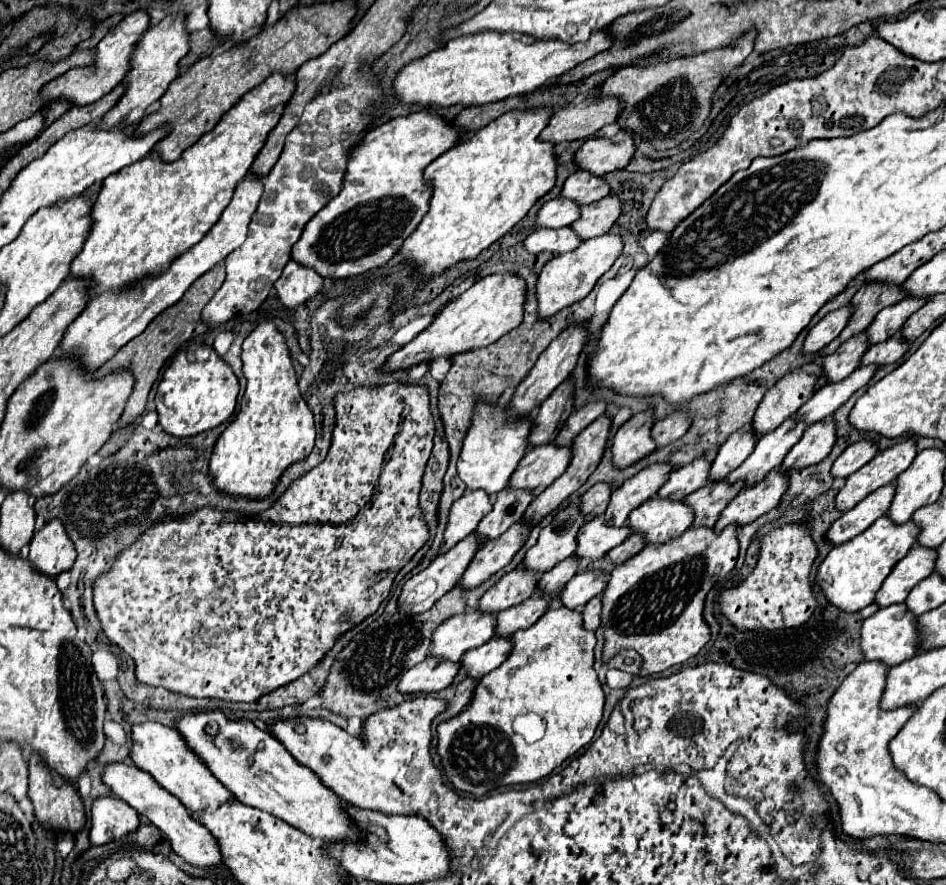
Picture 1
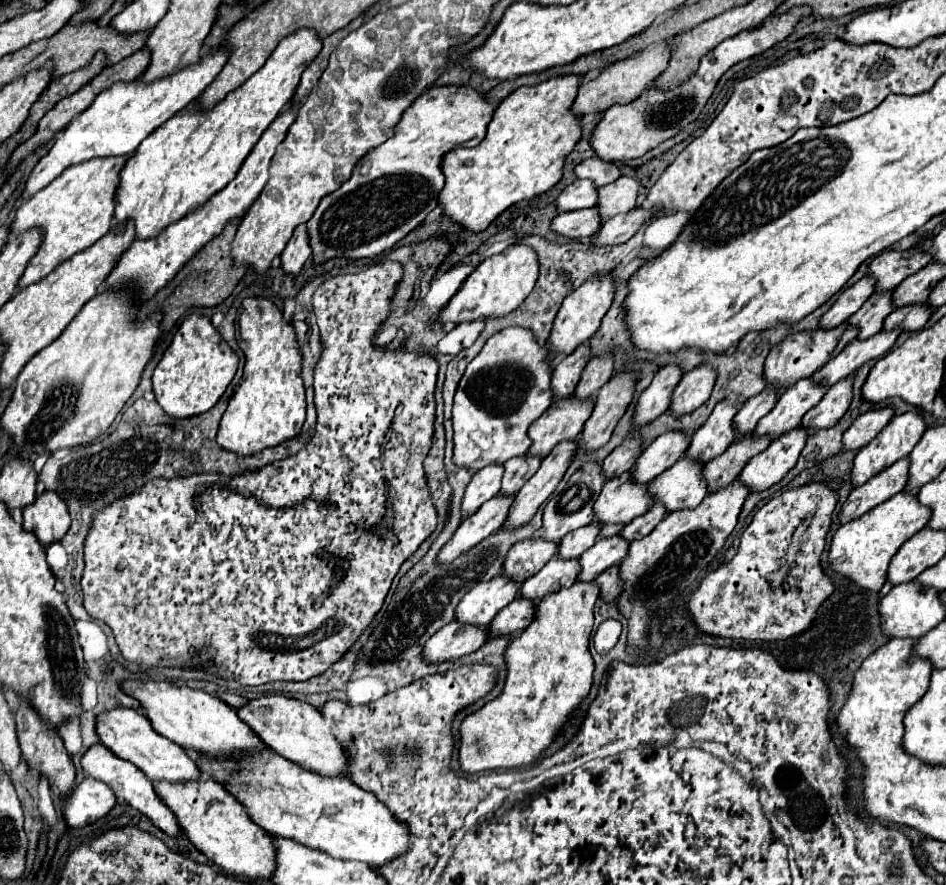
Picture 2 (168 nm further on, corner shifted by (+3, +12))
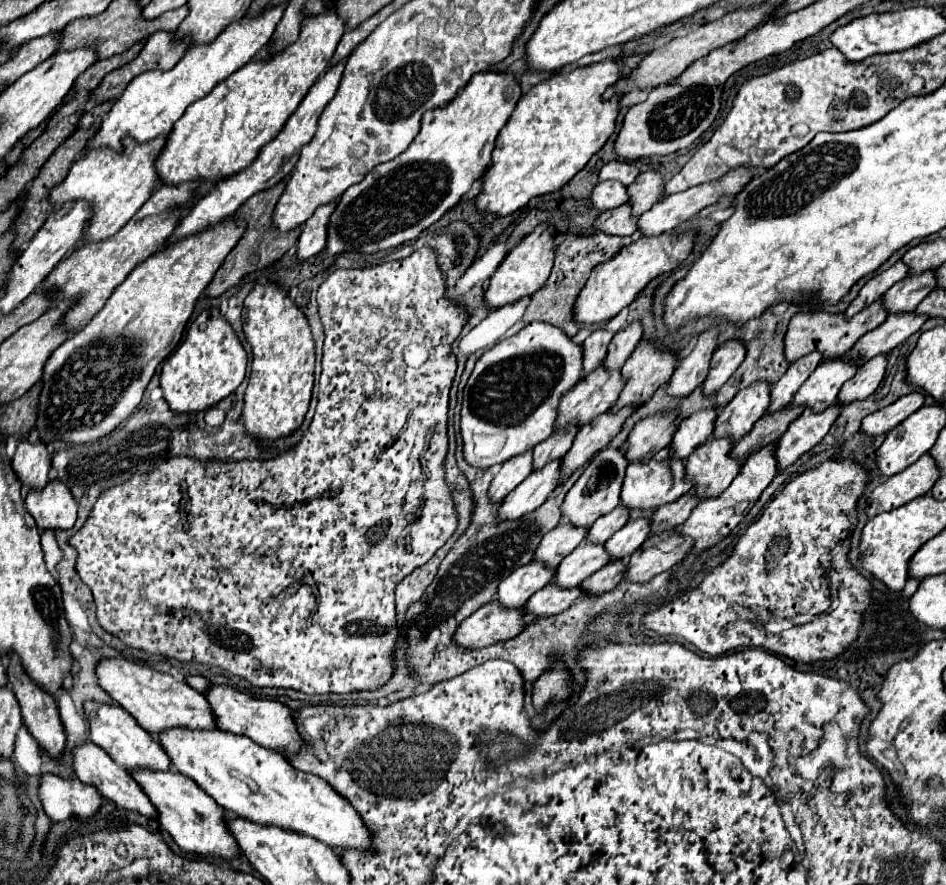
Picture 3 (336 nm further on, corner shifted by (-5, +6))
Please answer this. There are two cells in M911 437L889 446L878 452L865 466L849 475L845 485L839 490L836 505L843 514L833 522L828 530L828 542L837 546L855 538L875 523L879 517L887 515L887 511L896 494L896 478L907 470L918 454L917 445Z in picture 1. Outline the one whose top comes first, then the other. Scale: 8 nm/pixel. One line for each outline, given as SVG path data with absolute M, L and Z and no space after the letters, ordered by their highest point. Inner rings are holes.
M911 437L878 452L865 466L849 475L839 490L836 505L840 512L847 512L875 490L896 481L907 470L918 454Z
M893 481L863 498L851 510L843 512L828 530L828 542L834 546L844 544L867 530L875 520L887 515L895 494L896 481Z

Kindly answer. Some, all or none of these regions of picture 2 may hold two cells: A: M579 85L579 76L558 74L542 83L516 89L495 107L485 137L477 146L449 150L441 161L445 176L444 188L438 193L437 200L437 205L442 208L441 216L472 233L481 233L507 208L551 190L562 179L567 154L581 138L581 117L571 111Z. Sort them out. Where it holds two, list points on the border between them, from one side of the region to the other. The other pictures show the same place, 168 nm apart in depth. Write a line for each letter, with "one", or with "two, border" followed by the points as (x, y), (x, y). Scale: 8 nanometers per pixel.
A: one

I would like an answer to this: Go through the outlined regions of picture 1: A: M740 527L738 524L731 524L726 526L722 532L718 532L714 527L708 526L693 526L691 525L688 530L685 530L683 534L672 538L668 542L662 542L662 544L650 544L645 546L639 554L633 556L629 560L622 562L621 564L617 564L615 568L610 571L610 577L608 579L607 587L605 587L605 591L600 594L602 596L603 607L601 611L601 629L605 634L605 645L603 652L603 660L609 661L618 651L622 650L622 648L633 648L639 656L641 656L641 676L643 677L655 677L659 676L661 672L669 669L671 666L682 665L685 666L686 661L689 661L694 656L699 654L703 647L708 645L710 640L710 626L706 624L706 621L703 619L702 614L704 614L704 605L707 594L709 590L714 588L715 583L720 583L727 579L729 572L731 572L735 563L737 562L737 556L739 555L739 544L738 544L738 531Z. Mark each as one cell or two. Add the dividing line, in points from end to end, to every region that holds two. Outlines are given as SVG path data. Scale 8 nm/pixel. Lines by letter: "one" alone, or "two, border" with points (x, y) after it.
A: one

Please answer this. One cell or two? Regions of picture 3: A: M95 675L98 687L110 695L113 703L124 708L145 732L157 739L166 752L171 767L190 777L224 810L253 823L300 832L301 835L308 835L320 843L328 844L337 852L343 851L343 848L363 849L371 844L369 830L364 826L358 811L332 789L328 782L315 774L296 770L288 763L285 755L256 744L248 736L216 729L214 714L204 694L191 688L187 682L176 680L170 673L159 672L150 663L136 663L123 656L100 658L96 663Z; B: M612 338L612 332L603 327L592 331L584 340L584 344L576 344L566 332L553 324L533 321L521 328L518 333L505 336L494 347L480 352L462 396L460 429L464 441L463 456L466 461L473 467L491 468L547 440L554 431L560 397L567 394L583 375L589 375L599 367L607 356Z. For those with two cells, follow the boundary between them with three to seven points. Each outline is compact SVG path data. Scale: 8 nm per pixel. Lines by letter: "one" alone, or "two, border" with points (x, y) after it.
A: two, border (215, 729), (176, 726), (163, 730), (157, 738)
B: two, border (582, 344), (582, 359), (583, 374)

